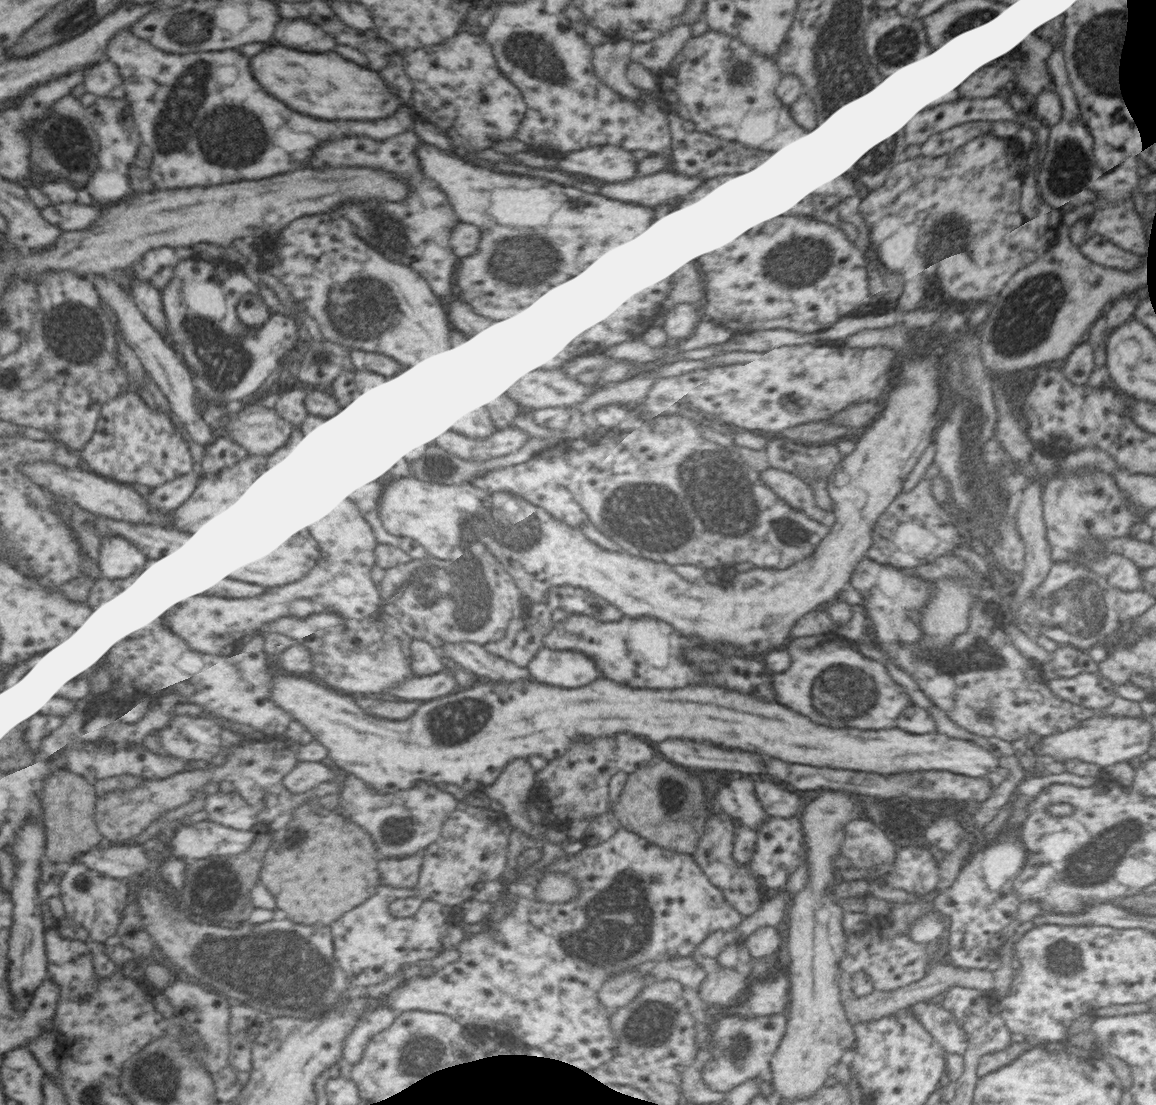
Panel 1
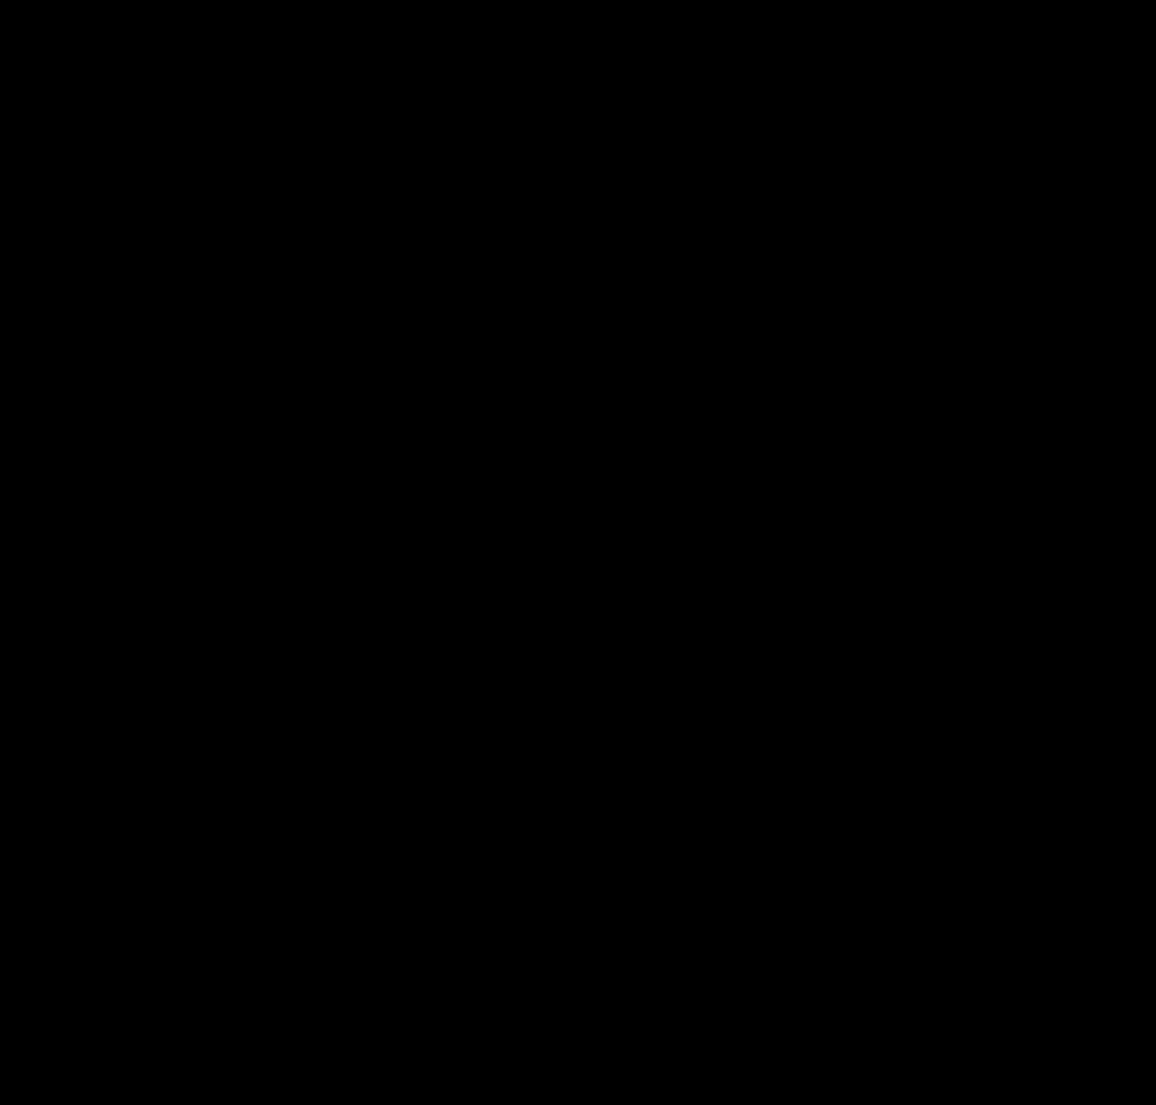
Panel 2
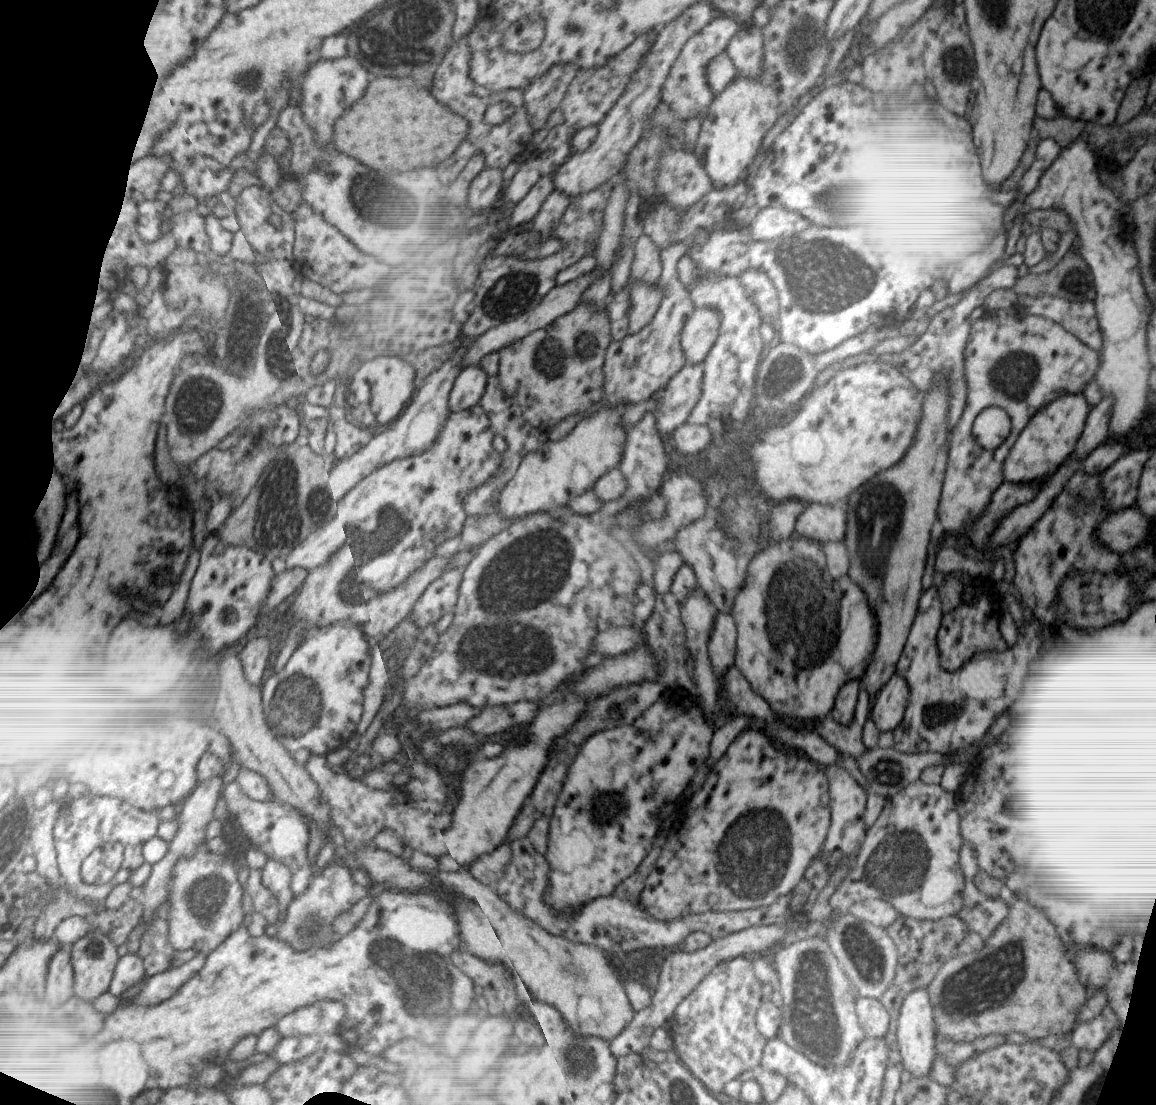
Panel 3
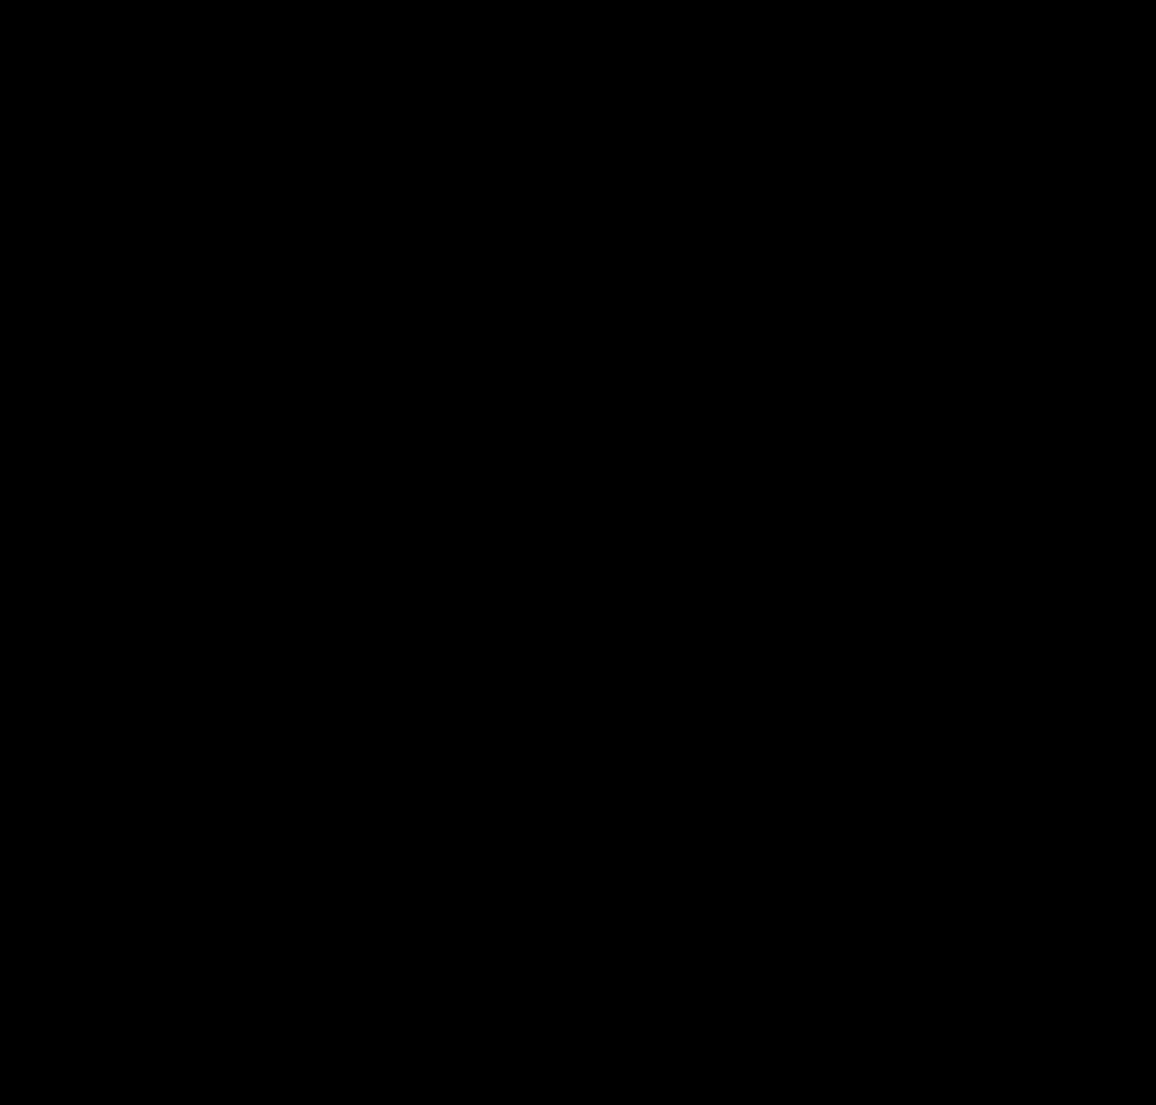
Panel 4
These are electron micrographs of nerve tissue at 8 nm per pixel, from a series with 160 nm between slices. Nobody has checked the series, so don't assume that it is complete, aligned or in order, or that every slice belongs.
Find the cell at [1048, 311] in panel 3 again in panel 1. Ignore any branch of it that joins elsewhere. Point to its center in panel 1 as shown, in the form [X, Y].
[104, 79]

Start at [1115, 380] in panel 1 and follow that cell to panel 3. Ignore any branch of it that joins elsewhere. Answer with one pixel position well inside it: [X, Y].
[549, 1092]

